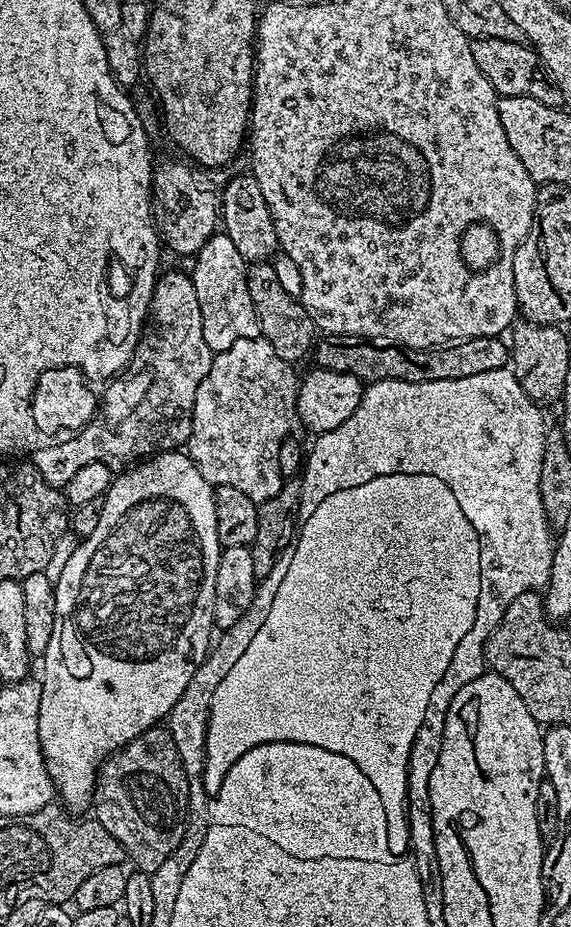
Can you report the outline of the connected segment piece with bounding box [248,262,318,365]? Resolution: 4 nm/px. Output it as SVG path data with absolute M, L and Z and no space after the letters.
M256 262L248 269L248 289L250 302L254 302L256 317L260 323L260 336L274 346L278 358L287 364L295 365L304 355L311 353L318 329L312 315L304 309L297 297L286 294L286 290L278 283L278 274L274 274L271 263Z

